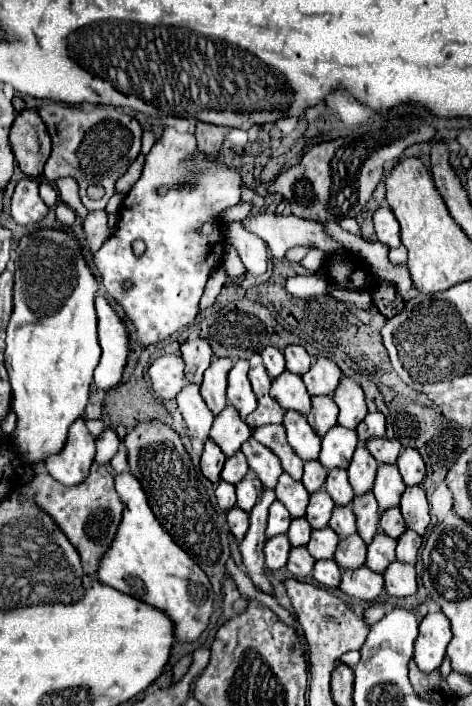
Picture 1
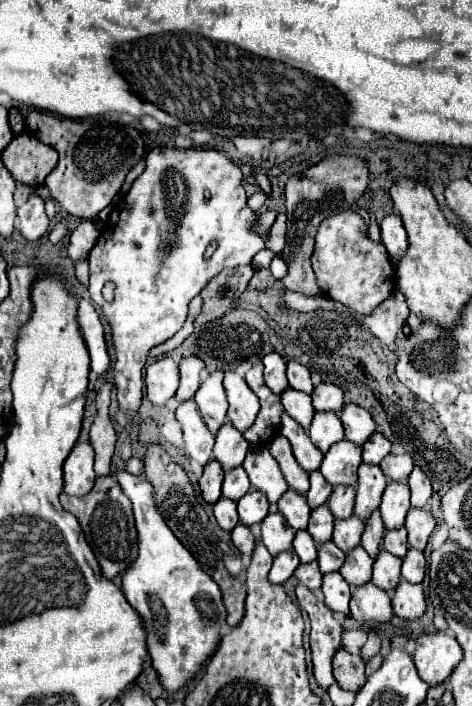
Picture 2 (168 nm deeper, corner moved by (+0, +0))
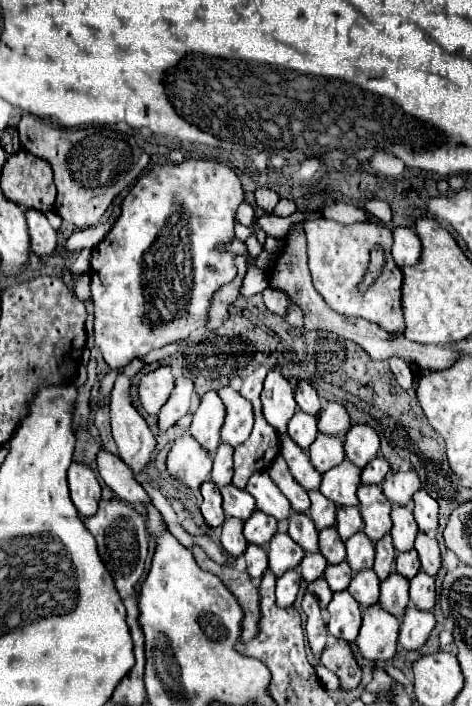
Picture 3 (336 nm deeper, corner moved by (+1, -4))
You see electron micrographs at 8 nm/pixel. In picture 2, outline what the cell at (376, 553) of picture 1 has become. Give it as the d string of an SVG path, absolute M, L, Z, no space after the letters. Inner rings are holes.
M382 549L378 559L374 561L372 583L384 591L394 591L402 577L400 565L402 565L402 561L398 557L394 557L392 553L386 553L386 549Z

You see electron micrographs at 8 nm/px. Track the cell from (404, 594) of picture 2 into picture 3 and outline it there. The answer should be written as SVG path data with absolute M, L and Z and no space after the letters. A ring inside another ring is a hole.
M407 605L403 617L401 617L401 629L399 629L399 643L403 649L419 649L431 629L435 627L435 617L431 611L415 609L415 605Z

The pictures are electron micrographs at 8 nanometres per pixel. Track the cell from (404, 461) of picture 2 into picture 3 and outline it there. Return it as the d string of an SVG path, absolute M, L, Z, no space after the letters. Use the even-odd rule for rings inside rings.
M413 469L411 471L389 471L381 483L381 489L391 503L407 505L413 493L421 489L421 481L417 477L417 471Z

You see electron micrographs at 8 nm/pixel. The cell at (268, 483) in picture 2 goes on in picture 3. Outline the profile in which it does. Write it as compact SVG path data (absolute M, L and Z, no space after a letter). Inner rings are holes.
M267 471L253 473L247 481L247 491L255 497L259 511L277 517L277 519L287 519L291 513L287 497L279 491L279 487L267 477Z

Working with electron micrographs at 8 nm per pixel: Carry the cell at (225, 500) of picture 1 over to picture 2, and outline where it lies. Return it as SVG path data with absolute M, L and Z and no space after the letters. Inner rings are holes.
M220 497L220 501L214 505L214 515L216 515L218 525L220 525L224 531L228 531L228 533L238 525L236 503L230 501L230 499L226 499L226 497Z

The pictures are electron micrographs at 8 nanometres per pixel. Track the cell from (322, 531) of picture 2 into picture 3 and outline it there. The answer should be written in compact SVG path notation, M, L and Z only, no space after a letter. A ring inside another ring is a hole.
M325 527L319 531L319 551L327 559L327 563L333 565L345 559L345 545L333 527Z

